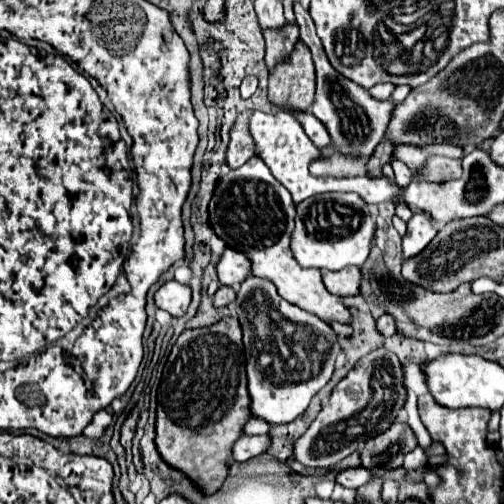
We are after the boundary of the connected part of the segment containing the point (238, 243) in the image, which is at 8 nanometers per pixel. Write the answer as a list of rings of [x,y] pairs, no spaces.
[[[251,157],[243,167],[229,171],[215,185],[209,201],[209,225],[225,241],[227,247],[241,251],[251,261],[251,273],[275,283],[279,295],[289,303],[299,305],[321,317],[323,321],[349,323],[351,313],[339,297],[331,295],[321,279],[319,269],[301,267],[291,255],[291,231],[295,219],[295,205],[289,191],[277,183],[269,167],[259,159]]]

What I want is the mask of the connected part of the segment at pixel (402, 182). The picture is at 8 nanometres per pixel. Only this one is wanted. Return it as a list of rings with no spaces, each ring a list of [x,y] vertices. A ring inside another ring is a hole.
[[[394,159],[391,165],[396,177],[396,183],[401,189],[405,189],[410,184],[413,173],[402,161]]]

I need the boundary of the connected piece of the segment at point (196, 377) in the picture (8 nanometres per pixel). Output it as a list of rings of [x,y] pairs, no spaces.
[[[225,317],[211,327],[187,329],[179,335],[165,363],[163,381],[157,395],[157,421],[155,421],[155,447],[161,459],[173,469],[187,475],[187,479],[203,493],[213,495],[227,475],[227,461],[231,459],[231,447],[241,437],[241,429],[249,413],[245,353],[241,341],[241,325],[237,317]]]

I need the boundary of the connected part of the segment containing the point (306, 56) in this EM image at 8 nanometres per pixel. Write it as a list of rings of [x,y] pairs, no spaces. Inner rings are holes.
[[[299,41],[291,59],[269,71],[269,101],[285,111],[309,111],[315,95],[311,51]]]

